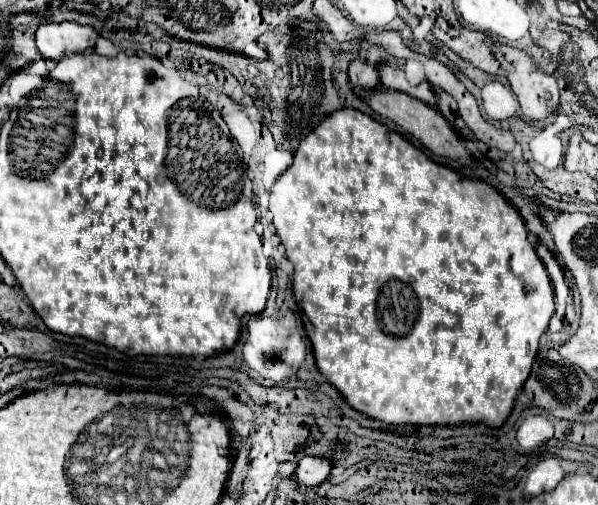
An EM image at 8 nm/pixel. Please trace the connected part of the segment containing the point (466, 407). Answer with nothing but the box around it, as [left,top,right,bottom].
[270,109,554,429]

